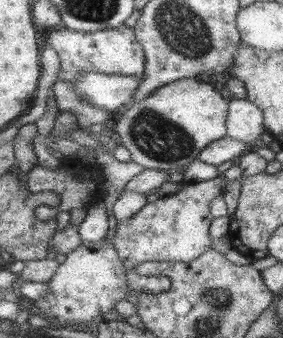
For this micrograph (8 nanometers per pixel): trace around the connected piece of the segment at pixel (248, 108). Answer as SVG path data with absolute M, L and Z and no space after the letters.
M249 98L230 101L230 113L227 121L228 136L245 144L255 142L267 131L262 107Z

